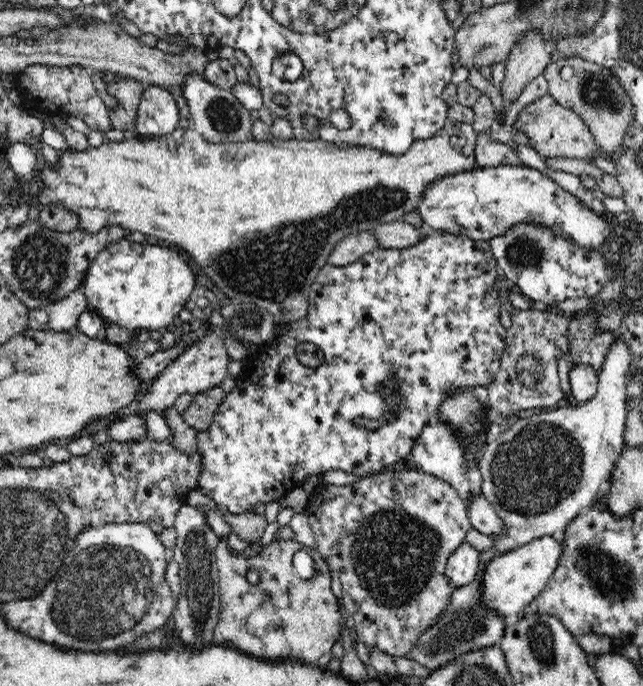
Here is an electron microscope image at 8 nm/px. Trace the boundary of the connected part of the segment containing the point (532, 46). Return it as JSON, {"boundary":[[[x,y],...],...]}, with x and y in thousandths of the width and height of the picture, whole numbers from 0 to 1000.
{"boundary":[[[820,45],[813,58],[795,74],[790,92],[787,93],[784,118],[776,128],[784,144],[784,166],[788,152],[802,150],[812,138],[815,128],[829,114],[844,108],[852,90],[858,89],[858,82],[848,73],[848,63],[849,58],[840,45]]]}

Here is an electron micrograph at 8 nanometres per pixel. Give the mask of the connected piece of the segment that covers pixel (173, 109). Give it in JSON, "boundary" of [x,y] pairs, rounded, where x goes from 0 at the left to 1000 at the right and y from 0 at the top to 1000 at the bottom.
{"boundary":[[[229,124],[215,150],[212,194],[226,201],[249,201],[274,188],[280,160],[267,137],[253,127]]]}

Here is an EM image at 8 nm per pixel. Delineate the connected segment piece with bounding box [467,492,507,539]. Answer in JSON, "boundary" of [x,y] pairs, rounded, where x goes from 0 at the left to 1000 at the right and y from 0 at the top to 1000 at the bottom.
{"boundary":[[[750,717],[731,724],[726,743],[729,761],[743,776],[765,786],[774,786],[788,776],[785,762],[779,759],[778,752]]]}

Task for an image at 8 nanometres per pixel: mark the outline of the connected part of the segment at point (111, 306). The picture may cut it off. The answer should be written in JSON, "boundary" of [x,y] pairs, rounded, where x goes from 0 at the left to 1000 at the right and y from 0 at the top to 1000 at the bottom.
{"boundary":[[[187,350],[142,379],[124,420],[159,466],[207,485],[215,478],[257,480],[295,437],[302,411],[295,388],[274,367],[264,370],[258,362],[229,353]]]}

